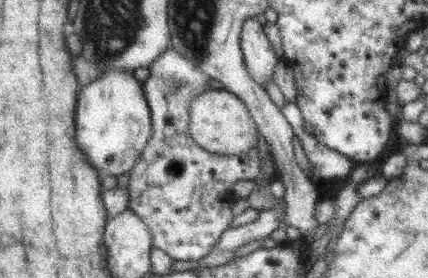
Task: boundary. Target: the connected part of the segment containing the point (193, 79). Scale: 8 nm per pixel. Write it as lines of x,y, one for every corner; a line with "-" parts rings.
172,47
164,51
149,70
150,75
142,84
152,113
153,132
137,164
129,171
129,208
149,227
153,247
161,249
174,260
199,261
211,253
215,241
218,241
222,232
229,228
235,218
235,213
230,207
238,198
231,192
232,185
242,179
254,180
261,175
258,148
255,147
236,158
202,149
190,133
190,105
195,97
210,89
209,75

